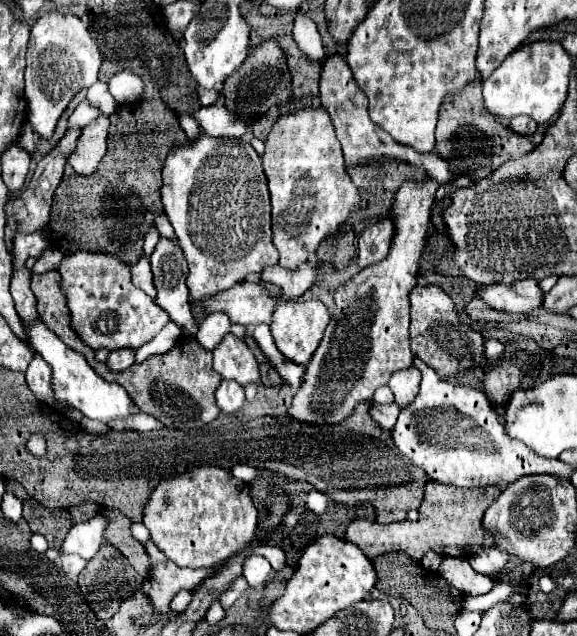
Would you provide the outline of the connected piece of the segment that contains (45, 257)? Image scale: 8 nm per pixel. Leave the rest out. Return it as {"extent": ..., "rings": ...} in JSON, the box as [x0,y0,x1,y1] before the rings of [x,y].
{"extent":[31,248,64,275],"rings":[[[48,248],[36,261],[31,269],[31,275],[43,274],[49,270],[58,269],[64,255],[59,250]]]}

